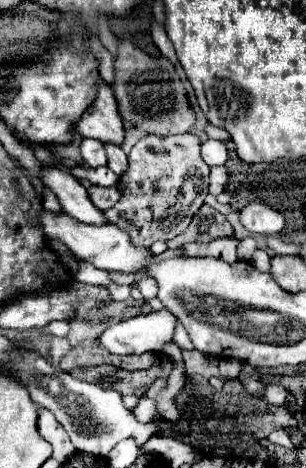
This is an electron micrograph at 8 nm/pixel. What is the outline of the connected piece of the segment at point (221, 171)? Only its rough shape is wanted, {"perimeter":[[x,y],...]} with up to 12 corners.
{"perimeter":[[226,169],[210,173],[210,193],[222,193],[228,181]]}

